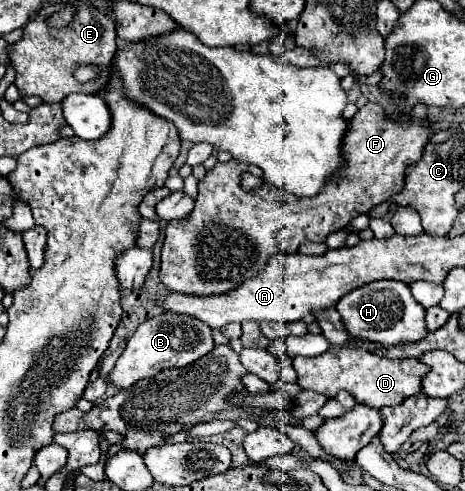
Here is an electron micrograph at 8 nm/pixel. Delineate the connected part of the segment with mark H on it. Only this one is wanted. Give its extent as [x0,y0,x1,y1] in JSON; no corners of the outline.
[336,280,428,346]

